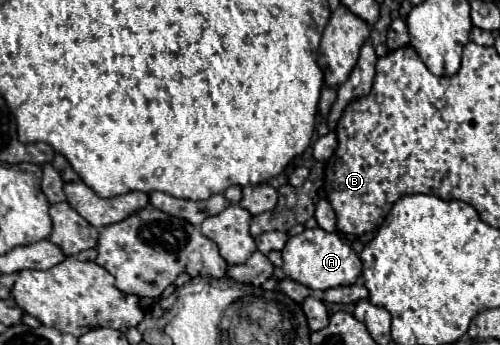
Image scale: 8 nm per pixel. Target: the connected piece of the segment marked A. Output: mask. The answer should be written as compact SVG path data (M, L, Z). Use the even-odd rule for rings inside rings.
M320 227L304 229L300 235L294 235L286 243L282 251L282 259L284 259L282 271L286 273L286 277L306 285L312 291L320 291L320 293L330 287L354 285L362 273L362 261L354 253L354 249L342 243L336 233L328 233Z

